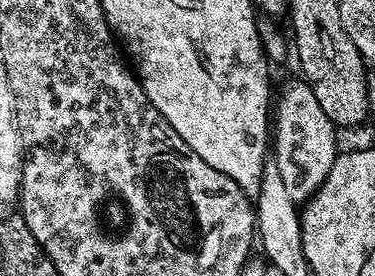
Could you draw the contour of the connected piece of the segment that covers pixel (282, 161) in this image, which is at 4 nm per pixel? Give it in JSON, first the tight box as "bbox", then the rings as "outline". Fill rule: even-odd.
{"bbox":[272,80,338,206],"outline":[[[304,80],[297,81],[288,85],[274,104],[272,158],[287,195],[300,206],[307,203],[322,186],[337,158],[338,148],[334,123],[328,120],[310,86]]]}

